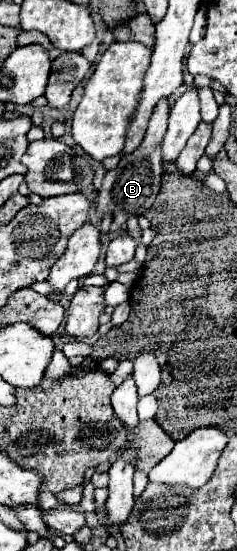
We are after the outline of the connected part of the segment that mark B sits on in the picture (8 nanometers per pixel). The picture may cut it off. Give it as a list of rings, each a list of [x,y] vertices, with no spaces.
[[[163,98],[163,102],[159,102],[159,106],[155,106],[153,116],[149,120],[149,128],[145,132],[143,142],[139,144],[139,148],[131,154],[125,154],[119,162],[119,166],[115,170],[109,170],[103,178],[103,186],[97,192],[97,212],[103,216],[107,212],[113,214],[113,224],[111,230],[119,230],[129,214],[133,212],[133,216],[141,216],[145,214],[145,210],[151,208],[151,204],[155,202],[157,194],[159,194],[159,184],[161,184],[161,168],[163,168],[163,158],[159,154],[161,150],[161,142],[163,142],[163,134],[167,132],[167,118],[169,118],[169,100]]]

